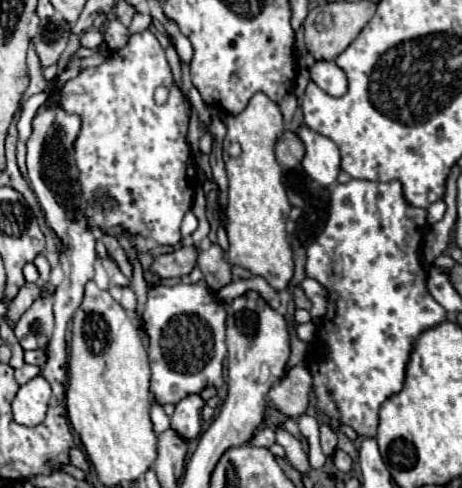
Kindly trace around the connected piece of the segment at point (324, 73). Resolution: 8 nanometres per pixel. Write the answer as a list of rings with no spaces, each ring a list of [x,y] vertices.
[[[314,63],[314,67],[310,67],[310,77],[332,97],[342,97],[348,91],[346,73],[336,63]]]

